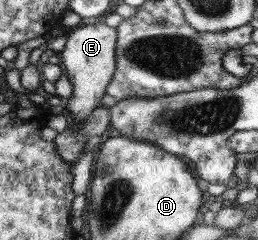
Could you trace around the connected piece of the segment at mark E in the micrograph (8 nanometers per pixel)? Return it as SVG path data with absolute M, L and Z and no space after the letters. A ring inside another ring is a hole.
M105 23L77 25L77 29L69 33L65 49L57 54L72 85L71 99L62 107L66 108L70 122L66 136L74 136L77 126L81 126L91 112L101 106L101 99L106 94L117 65L116 40L116 29Z

